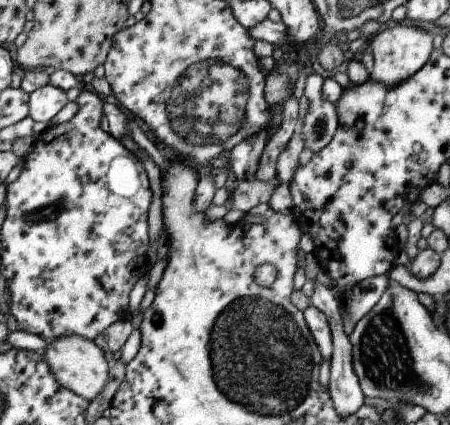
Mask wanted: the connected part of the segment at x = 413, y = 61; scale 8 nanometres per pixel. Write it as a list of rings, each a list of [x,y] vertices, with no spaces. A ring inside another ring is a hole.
[[[394,22],[393,26],[388,26],[368,41],[368,46],[372,50],[373,67],[369,74],[372,81],[383,83],[384,87],[394,87],[402,80],[409,79],[414,72],[417,72],[429,58],[433,35],[422,30],[415,25],[399,24]]]

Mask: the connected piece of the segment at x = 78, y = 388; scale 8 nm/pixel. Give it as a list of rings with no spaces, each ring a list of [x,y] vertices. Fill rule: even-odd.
[[[78,335],[50,339],[46,342],[43,354],[49,373],[52,373],[55,381],[62,388],[73,392],[88,402],[101,392],[108,380],[111,366],[107,364],[104,353],[91,340]]]

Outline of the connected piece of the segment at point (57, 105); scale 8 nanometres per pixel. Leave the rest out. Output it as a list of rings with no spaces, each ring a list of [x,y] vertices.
[[[49,83],[28,94],[28,117],[33,122],[49,122],[67,102],[65,91]]]

